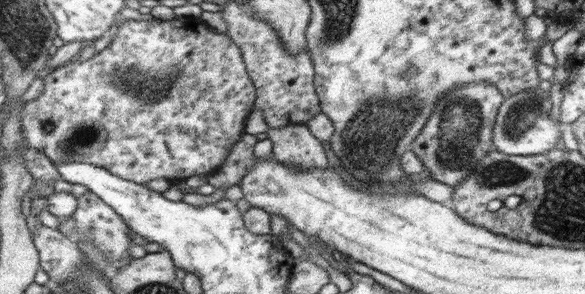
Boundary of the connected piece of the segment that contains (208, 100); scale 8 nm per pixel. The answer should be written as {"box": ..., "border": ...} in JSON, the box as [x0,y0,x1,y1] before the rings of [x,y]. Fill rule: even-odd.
{"box":[21,16,257,185],"border":[[[192,16],[174,17],[170,20],[170,25],[158,25],[158,19],[152,17],[149,20],[127,20],[119,25],[119,30],[111,44],[100,53],[84,62],[76,62],[76,59],[68,62],[47,73],[43,78],[44,91],[36,100],[26,102],[25,111],[21,111],[23,115],[21,121],[26,126],[28,147],[38,150],[42,155],[46,155],[54,165],[58,162],[90,162],[95,166],[117,174],[122,179],[142,185],[152,181],[152,179],[169,180],[172,177],[186,179],[186,177],[197,176],[201,173],[210,175],[212,169],[221,167],[232,151],[230,145],[238,142],[238,139],[232,139],[232,137],[240,137],[240,133],[244,131],[246,117],[250,115],[252,105],[255,105],[254,99],[257,99],[256,86],[248,74],[248,67],[245,65],[240,46],[225,33],[216,33],[214,29],[210,29],[206,23],[202,23],[200,17],[195,18]],[[202,119],[210,121],[208,127],[212,125],[212,131],[214,131],[212,135],[218,135],[218,137],[202,137]]]}

